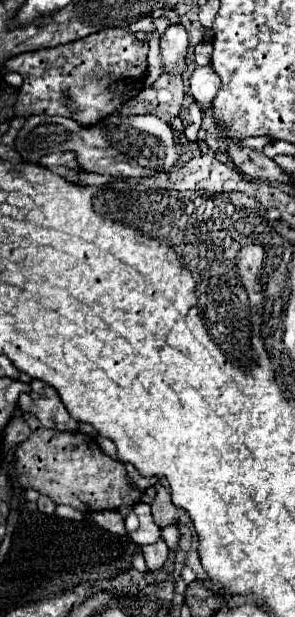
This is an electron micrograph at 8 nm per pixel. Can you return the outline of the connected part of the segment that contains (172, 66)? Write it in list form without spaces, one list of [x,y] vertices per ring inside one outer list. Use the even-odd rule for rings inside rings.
[[[182,23],[170,25],[160,37],[162,73],[184,75],[188,71],[188,33]]]

